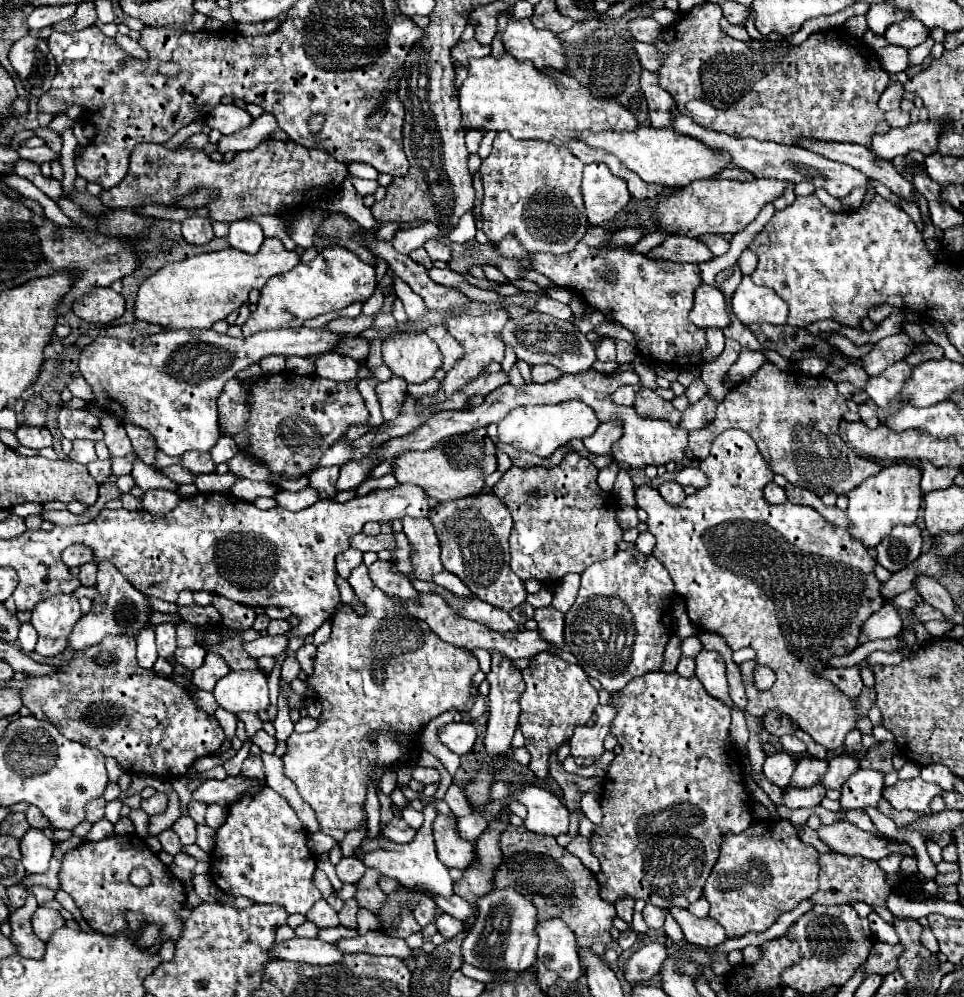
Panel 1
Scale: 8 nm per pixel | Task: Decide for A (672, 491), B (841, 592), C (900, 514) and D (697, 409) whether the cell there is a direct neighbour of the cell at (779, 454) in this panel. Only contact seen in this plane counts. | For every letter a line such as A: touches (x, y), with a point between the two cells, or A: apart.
A: apart
B: touches (750, 437)
C: touches (862, 481)
D: touches (707, 423)

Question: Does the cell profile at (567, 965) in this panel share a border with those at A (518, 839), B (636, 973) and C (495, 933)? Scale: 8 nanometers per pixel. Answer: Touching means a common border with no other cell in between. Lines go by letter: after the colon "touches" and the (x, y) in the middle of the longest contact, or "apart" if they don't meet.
A: touches (566, 925)
B: apart
C: touches (538, 940)

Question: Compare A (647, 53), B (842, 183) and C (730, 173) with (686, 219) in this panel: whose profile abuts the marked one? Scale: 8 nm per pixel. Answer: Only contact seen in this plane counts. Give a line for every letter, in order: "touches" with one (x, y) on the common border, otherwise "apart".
A: apart
B: touches (774, 178)
C: touches (733, 179)

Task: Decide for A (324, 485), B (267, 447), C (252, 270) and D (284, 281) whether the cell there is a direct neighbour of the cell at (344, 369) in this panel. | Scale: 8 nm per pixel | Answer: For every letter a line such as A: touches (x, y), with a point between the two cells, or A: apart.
A: apart
B: touches (333, 379)
C: apart
D: apart

